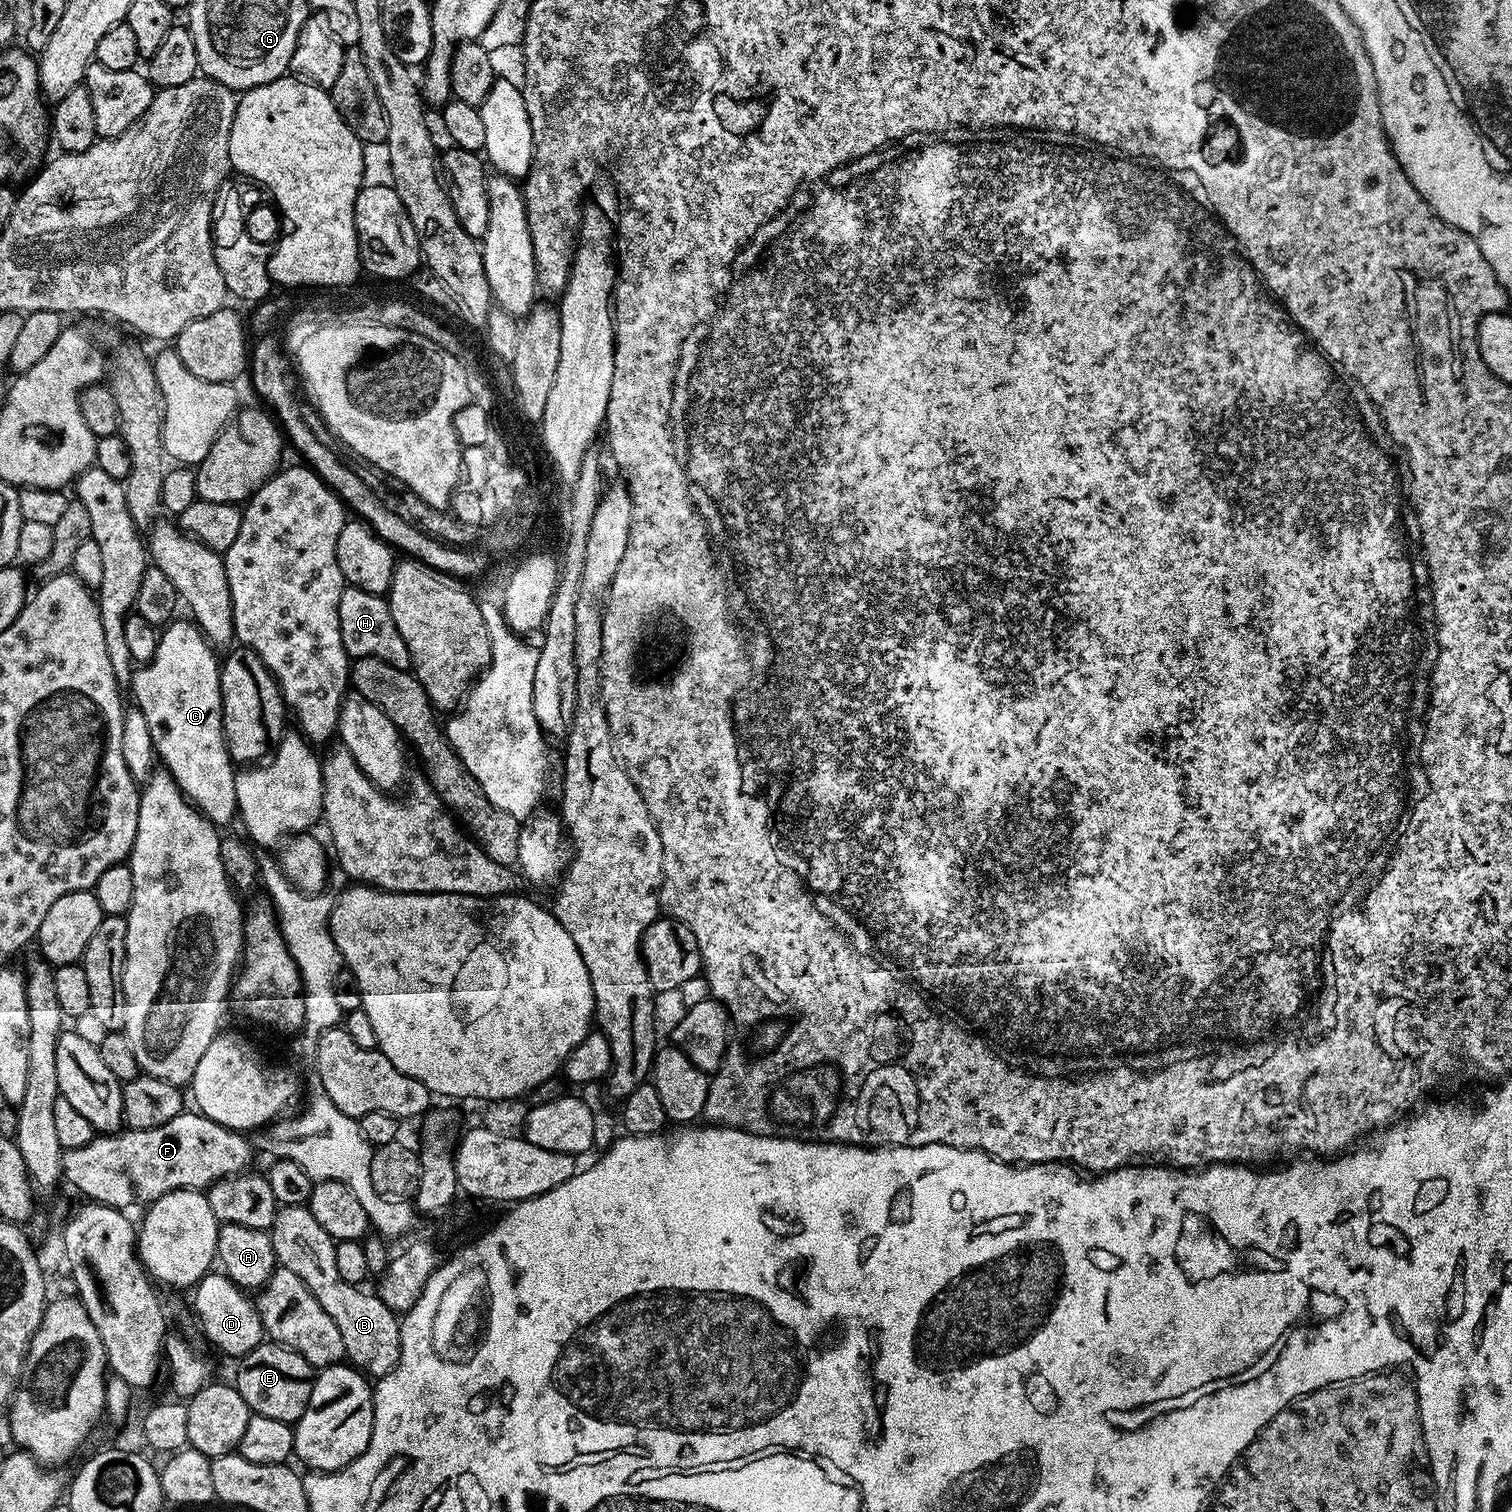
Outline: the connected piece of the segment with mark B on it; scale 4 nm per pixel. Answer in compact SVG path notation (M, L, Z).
M305 1205L277 1207L276 1217L270 1229L274 1242L277 1265L306 1282L306 1290L318 1298L318 1306L334 1318L338 1334L342 1334L344 1355L361 1372L372 1378L382 1378L396 1368L400 1357L400 1320L376 1295L375 1291L360 1292L357 1285L345 1282L338 1275L334 1258L336 1241L318 1226L314 1214Z

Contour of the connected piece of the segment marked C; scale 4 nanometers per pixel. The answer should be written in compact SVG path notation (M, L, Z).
M191 619L175 621L177 632L163 633L160 645L156 647L154 658L147 664L137 667L132 676L132 696L136 699L135 707L145 716L153 738L153 750L169 775L176 780L191 803L200 809L200 813L212 824L223 826L237 815L236 795L234 794L234 761L228 755L224 744L222 726L222 694L220 693L220 664L204 633L193 630Z

